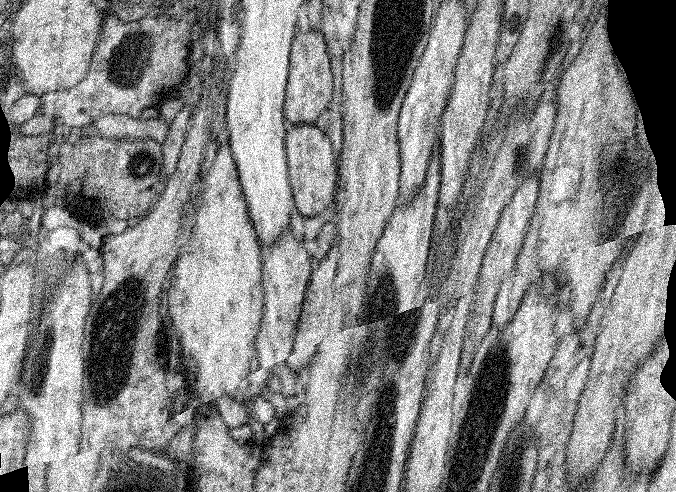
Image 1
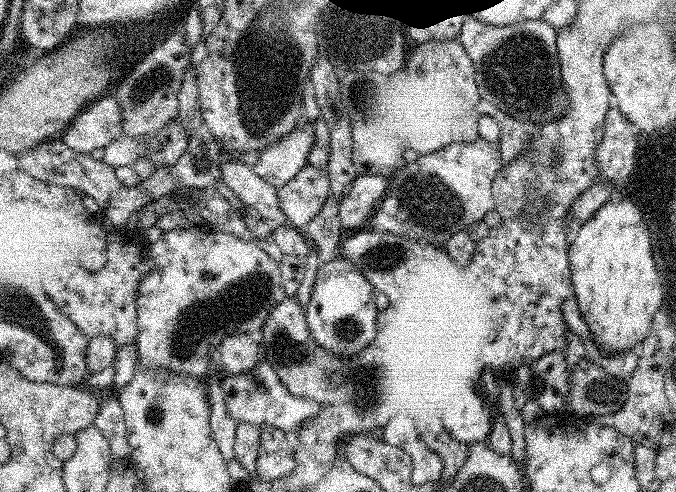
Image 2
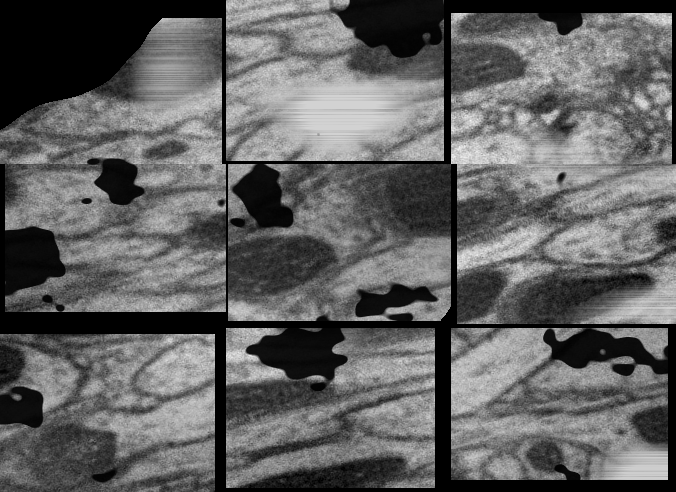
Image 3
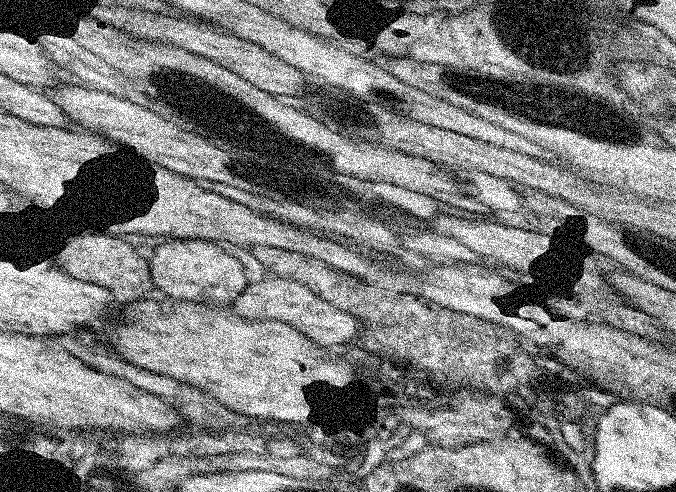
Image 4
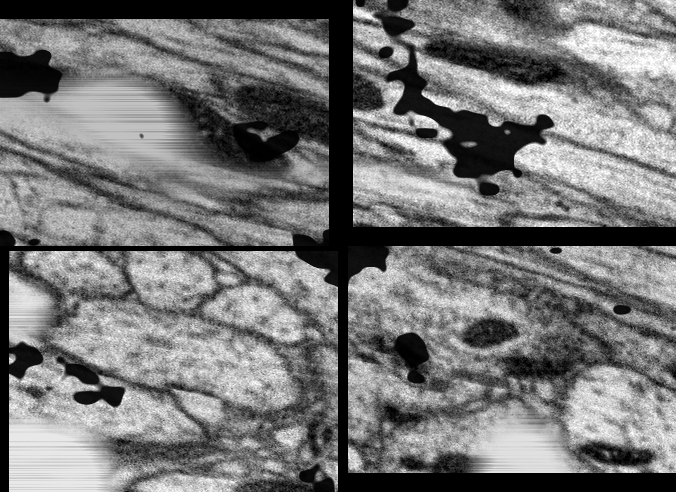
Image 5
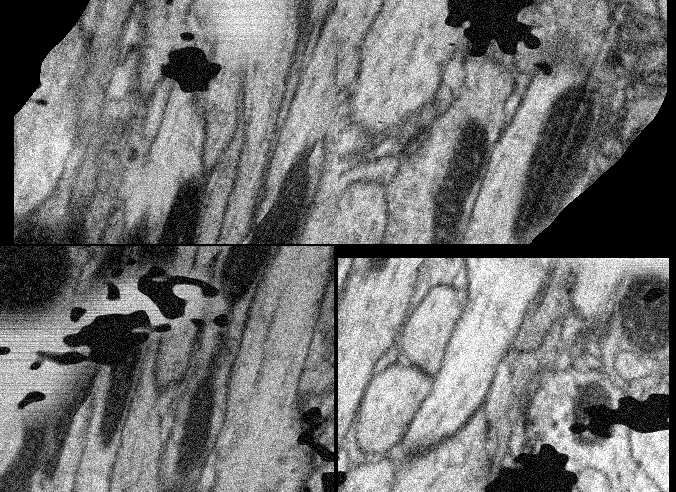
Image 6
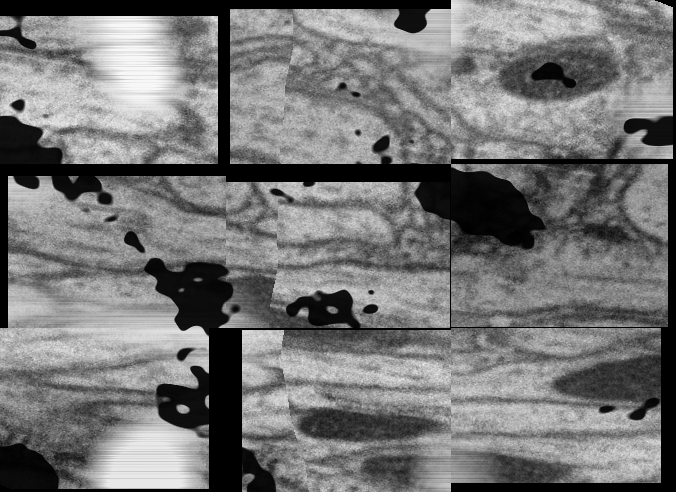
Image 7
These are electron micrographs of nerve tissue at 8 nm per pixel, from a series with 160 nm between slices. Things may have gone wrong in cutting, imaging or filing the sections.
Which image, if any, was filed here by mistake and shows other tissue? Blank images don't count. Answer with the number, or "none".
2

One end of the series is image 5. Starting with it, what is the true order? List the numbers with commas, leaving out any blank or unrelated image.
5, 4, 7, 6, 1, 3

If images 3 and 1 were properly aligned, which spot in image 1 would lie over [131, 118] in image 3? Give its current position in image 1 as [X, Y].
[574, 145]

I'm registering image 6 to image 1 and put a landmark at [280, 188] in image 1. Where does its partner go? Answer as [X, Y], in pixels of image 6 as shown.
[393, 446]

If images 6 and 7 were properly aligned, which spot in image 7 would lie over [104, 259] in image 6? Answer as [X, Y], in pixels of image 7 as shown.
[419, 484]

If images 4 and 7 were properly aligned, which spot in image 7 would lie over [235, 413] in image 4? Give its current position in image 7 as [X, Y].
[283, 49]

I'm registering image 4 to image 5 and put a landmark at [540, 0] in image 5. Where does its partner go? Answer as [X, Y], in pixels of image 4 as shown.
[555, 38]

